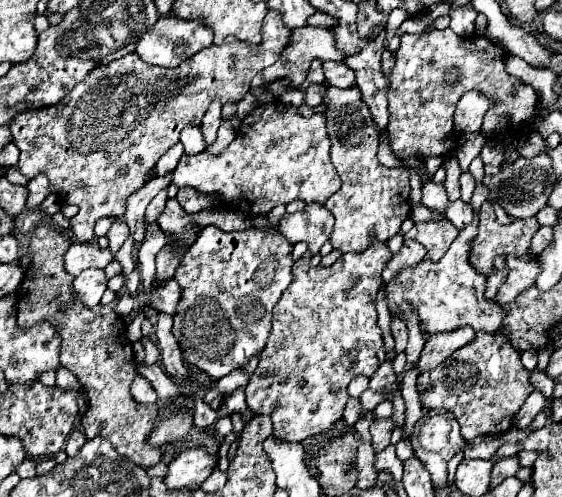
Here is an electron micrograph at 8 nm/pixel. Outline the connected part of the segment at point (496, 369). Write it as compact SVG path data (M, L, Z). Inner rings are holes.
M478 331L474 341L454 351L442 365L418 375L418 393L424 409L446 409L454 413L454 419L462 427L462 437L470 443L478 435L504 435L506 431L510 431L514 415L520 411L526 397L532 393L532 383L530 371L521 363L521 354L506 339L498 333Z

